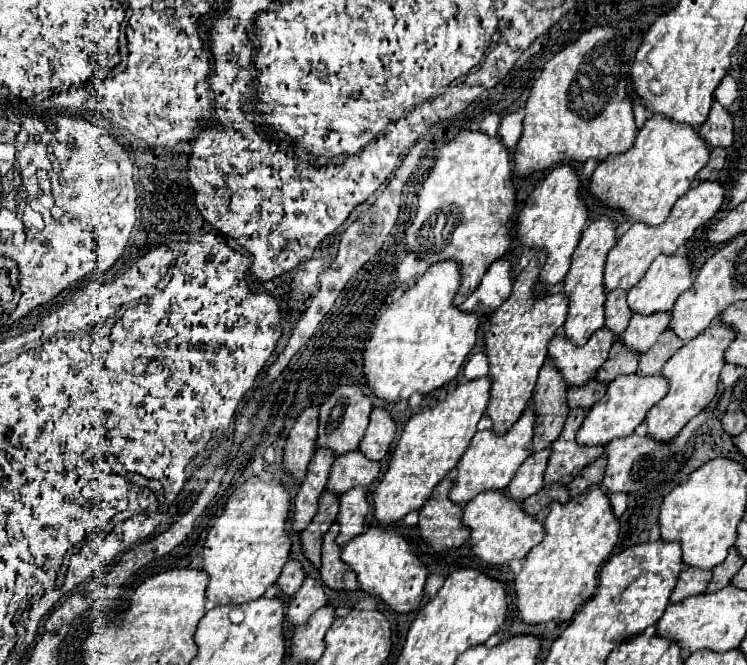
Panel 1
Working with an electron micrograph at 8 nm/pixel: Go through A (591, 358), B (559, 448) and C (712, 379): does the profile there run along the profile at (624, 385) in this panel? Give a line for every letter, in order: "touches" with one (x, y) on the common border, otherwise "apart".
A: apart
B: touches (576, 433)
C: touches (661, 398)

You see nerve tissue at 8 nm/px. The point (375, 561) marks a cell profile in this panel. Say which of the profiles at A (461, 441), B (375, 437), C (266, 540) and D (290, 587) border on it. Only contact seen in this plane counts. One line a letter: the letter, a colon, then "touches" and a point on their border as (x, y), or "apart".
A: touches (387, 525)
B: apart
C: apart
D: apart

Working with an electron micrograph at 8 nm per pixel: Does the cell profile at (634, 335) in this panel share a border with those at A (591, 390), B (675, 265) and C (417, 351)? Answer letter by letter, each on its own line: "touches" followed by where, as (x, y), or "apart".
A: apart
B: touches (650, 314)
C: apart

